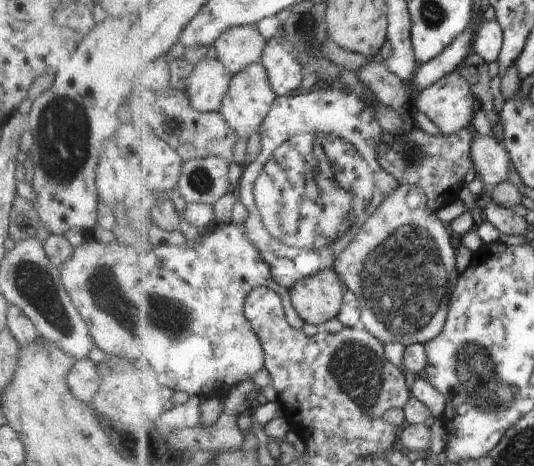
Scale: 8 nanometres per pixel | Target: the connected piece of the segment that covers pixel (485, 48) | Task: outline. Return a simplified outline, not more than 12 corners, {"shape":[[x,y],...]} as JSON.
{"shape":[[498,18],[484,22],[474,50],[490,64],[505,48],[504,26]]}

